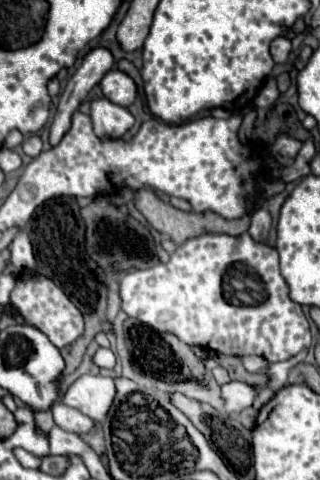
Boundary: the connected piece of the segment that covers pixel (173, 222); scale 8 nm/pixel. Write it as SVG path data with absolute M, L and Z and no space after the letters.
M138 190L136 192L136 198L134 198L134 204L136 208L144 214L144 218L148 220L148 224L152 228L156 228L158 232L162 234L168 234L176 244L182 244L186 242L186 238L192 238L192 236L198 236L198 234L204 234L204 232L222 232L222 234L242 234L248 230L248 214L244 214L242 218L234 218L234 220L226 220L222 218L220 214L208 210L208 212L184 212L184 210L178 210L174 208L170 202L164 202L160 200L152 190Z

